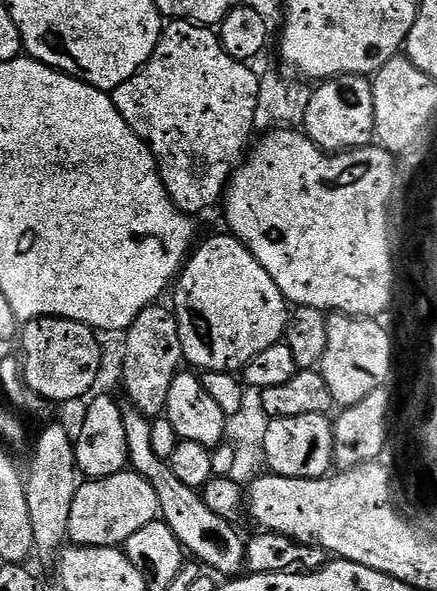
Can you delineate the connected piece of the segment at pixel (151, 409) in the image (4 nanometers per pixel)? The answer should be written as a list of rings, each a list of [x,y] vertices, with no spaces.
[[[154,304],[143,308],[129,329],[124,331],[125,367],[121,374],[125,377],[125,394],[128,405],[150,420],[164,415],[167,392],[171,392],[171,380],[183,366],[181,337],[176,313],[168,305]]]

